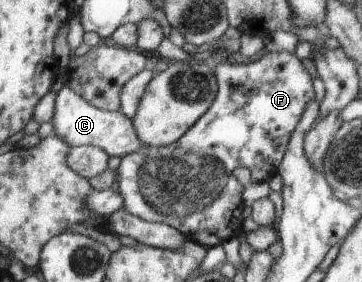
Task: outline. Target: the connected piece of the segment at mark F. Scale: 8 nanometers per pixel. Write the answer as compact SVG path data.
M286 50L267 52L251 63L233 65L225 61L214 67L219 81L219 96L206 115L174 144L162 147L141 144L138 151L126 153L115 171L126 211L144 221L165 223L176 228L187 239L208 245L209 248L243 233L244 186L232 171L245 167L250 169L252 183L268 181L278 171L290 135L306 105L315 97L312 86L314 72L305 61Z

